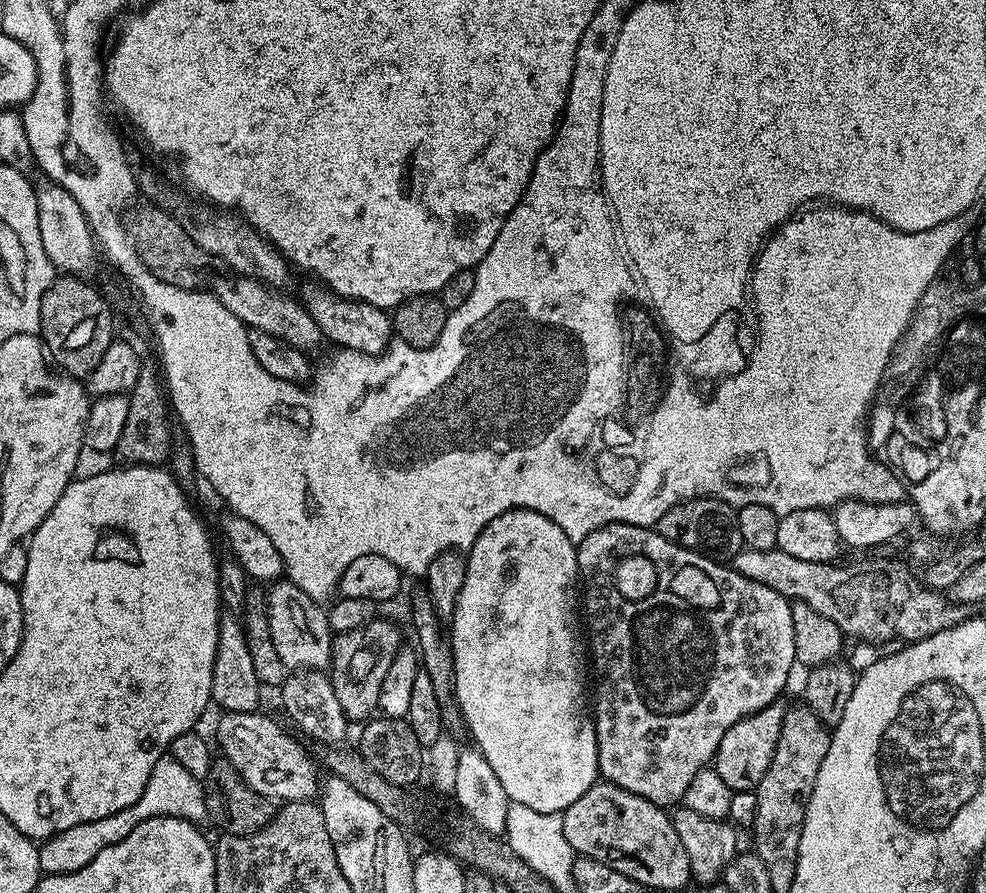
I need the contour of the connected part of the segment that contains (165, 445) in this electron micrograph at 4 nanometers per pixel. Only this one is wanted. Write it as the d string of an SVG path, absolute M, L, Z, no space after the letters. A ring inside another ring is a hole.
M141 363L138 382L132 387L128 396L129 417L125 429L118 440L115 455L120 455L128 466L160 466L172 455L172 438L174 435L173 417L170 415L170 400L165 389L156 381L156 372L148 365ZM168 414L170 417L168 417Z

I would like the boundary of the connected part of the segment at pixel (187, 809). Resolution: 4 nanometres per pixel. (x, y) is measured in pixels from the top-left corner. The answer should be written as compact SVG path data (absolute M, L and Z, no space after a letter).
M166 754L154 766L154 770L146 782L146 790L142 790L142 798L138 798L138 802L134 802L134 806L130 806L110 818L74 826L50 840L43 841L39 845L41 873L61 876L67 872L80 872L82 866L86 866L98 853L106 850L106 846L122 842L122 838L126 838L126 834L130 834L130 830L134 826L146 822L146 818L173 816L200 822L200 819L203 821L207 814L201 781L194 774L190 774L190 771L186 770L182 763L176 761L171 754Z

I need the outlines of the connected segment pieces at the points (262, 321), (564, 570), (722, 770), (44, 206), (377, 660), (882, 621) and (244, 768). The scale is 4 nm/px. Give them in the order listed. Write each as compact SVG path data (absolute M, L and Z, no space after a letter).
M237 274L228 276L215 281L217 284L216 288L214 287L214 295L220 300L220 305L226 306L226 310L234 314L236 320L241 320L249 329L266 332L305 354L312 354L312 351L322 344L320 327L304 309L303 303L296 301L295 304L290 297L284 296L288 294L263 284L260 280Z
M511 508L506 514L498 514L494 522L490 522L478 534L466 552L466 574L462 582L462 590L458 594L456 609L451 614L452 661L456 671L454 685L454 702L460 706L460 712L468 723L468 732L472 735L471 743L480 749L480 753L490 762L490 770L498 774L498 782L502 782L502 790L506 790L509 801L513 804L530 806L530 810L538 810L538 814L563 813L586 790L590 790L598 782L600 767L598 766L598 742L596 741L596 722L590 711L590 674L586 672L588 656L586 642L582 637L582 622L578 611L578 581L580 566L576 561L577 545L566 534L562 534L562 526L546 514L538 514L529 508Z
M783 699L775 700L770 702L770 706L742 718L742 722L734 722L734 726L726 730L722 742L718 742L714 767L718 778L722 778L722 782L726 782L733 792L755 790L766 775L766 770L770 770L774 750L778 746L778 734L782 734L782 722L789 709L789 705L784 703Z
M40 178L40 181L37 179L34 185L38 200L38 225L42 234L42 243L55 271L69 276L91 277L91 272L96 268L98 245L82 206L78 206L78 202L70 198L70 194L66 194L47 179Z
M383 618L372 620L349 632L341 632L333 639L330 679L334 694L338 694L338 702L349 721L367 721L377 711L378 693L382 691L386 670L390 670L390 662L394 662L401 647L399 630Z
M774 547L770 550L754 550L753 548L745 548L744 551L737 554L734 561L734 567L737 572L741 572L746 578L750 578L754 582L758 582L762 586L770 586L770 590L774 590L778 594L788 597L789 601L799 602L810 606L810 610L818 610L818 614L822 614L826 618L830 618L830 622L834 622L834 626L841 628L845 634L845 637L852 638L857 636L855 639L860 642L883 642L885 640L898 640L901 642L911 642L914 640L921 640L927 636L933 636L938 634L942 630L952 628L955 624L960 623L961 620L965 619L966 612L963 607L957 606L955 603L950 602L947 595L933 592L932 590L924 587L916 576L908 576L908 568L899 559L873 559L873 564L844 564L840 565L840 562L806 562L799 558L794 558L793 555L781 552L779 548Z
M257 710L254 712L224 712L221 715L220 725L216 728L216 736L220 739L221 750L224 751L221 752L223 759L232 763L234 770L238 770L238 774L244 779L246 786L250 786L250 790L267 796L273 802L311 801L318 792L317 765L314 762L312 765L299 744L292 737L287 736L270 717L263 716L262 713L263 711Z

